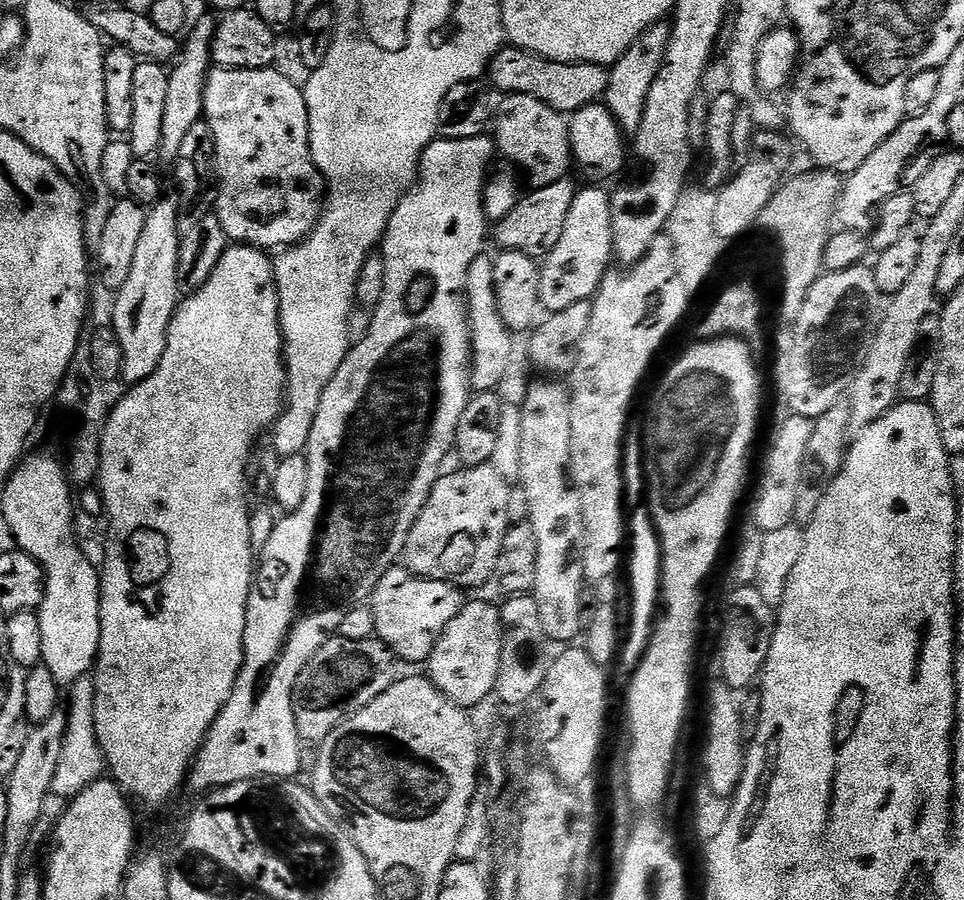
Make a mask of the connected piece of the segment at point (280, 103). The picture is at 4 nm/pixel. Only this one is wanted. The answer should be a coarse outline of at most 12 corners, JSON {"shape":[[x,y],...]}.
{"shape":[[213,67],[214,214],[263,249],[326,199],[303,87]]}

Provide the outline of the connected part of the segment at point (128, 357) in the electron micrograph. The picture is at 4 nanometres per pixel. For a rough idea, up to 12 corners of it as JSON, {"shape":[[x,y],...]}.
{"shape":[[161,198],[110,326],[120,380],[150,378],[182,299],[178,204]]}

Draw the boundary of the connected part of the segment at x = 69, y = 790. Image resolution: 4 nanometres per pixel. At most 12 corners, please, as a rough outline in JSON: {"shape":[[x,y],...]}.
{"shape":[[91,675],[67,693],[52,793],[71,800],[101,779]]}

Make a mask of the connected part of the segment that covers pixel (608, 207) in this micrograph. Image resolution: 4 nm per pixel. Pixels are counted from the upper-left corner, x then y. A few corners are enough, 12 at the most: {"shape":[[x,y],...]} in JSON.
{"shape":[[581,187],[540,264],[540,307],[592,300],[613,263],[612,192]]}

